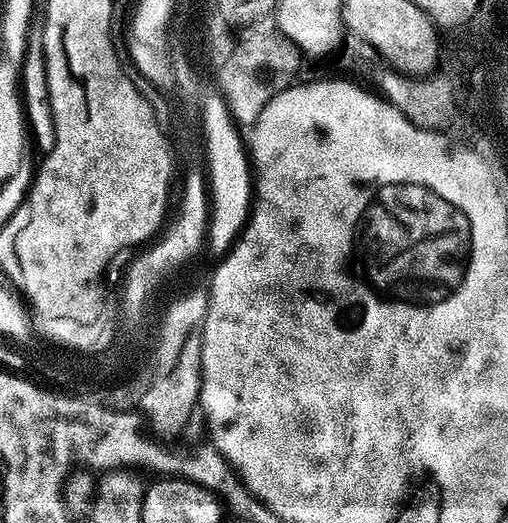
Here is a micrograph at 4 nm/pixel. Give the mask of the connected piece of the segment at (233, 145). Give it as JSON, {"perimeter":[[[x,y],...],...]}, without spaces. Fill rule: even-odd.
{"perimeter":[[[219,91],[213,94],[207,94],[204,98],[202,129],[204,148],[206,149],[206,177],[210,182],[210,221],[216,224],[221,236],[231,242],[235,242],[250,216],[250,202],[254,197],[254,177],[245,144],[243,147],[238,133],[240,132],[239,128],[232,120],[232,114],[228,110],[228,105],[225,103]]]}

